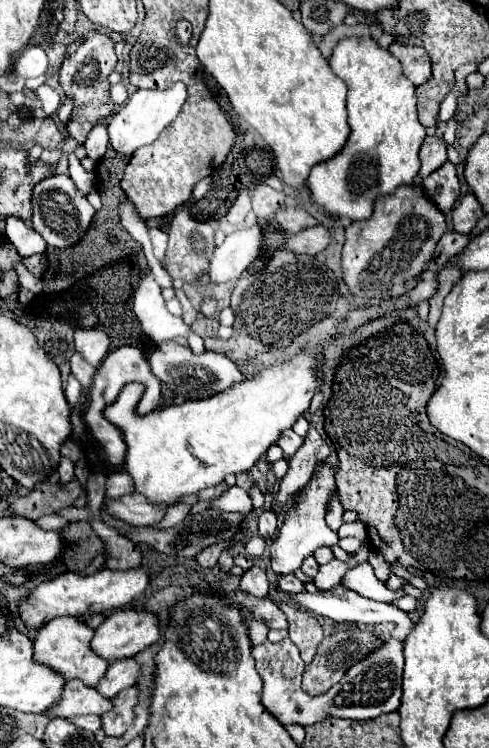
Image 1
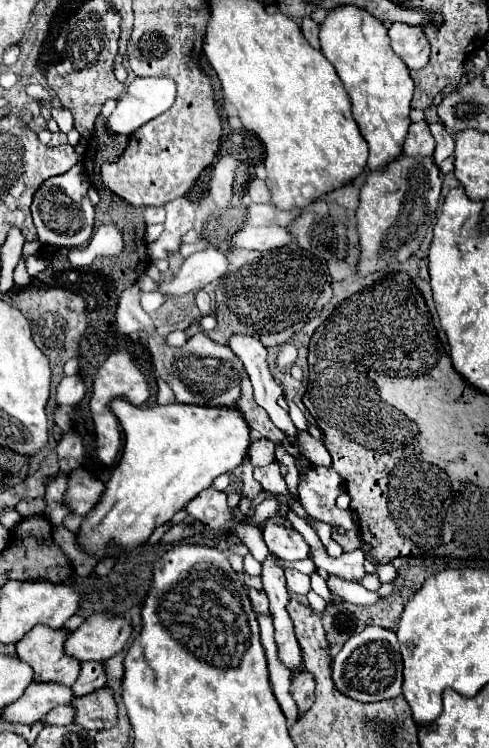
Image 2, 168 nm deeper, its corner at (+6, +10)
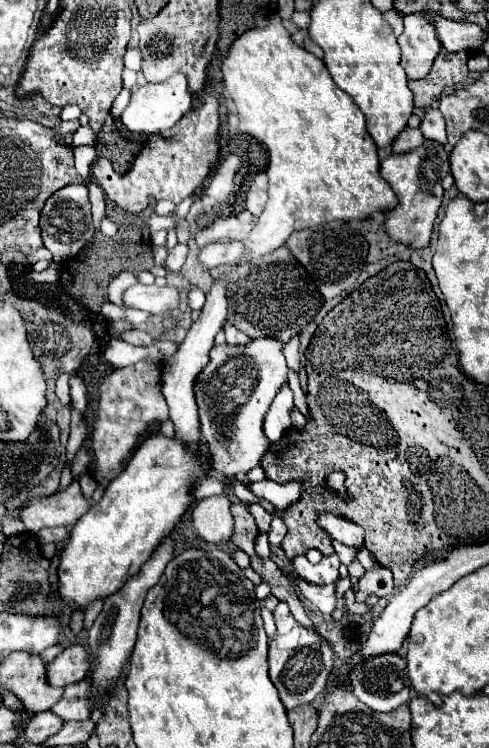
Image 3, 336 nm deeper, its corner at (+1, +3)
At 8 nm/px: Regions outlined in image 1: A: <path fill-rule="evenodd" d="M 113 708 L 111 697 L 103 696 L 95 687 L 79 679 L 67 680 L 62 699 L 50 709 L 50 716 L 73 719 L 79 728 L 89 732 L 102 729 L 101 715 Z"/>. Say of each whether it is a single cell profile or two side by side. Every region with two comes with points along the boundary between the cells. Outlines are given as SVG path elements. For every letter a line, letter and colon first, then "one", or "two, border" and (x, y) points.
A: two, border (100, 715), (82, 714), (73, 719)

